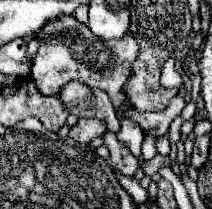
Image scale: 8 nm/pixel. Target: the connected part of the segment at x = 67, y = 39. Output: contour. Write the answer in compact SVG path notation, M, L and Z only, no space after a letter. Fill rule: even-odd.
M63 17L63 21L51 21L39 35L39 51L33 57L31 79L43 95L57 95L59 89L71 79L89 85L91 89L101 89L109 95L115 109L129 105L125 93L125 83L131 79L131 65L141 53L141 45L135 37L125 35L115 41L103 41L91 33L91 29L79 23L75 17Z

